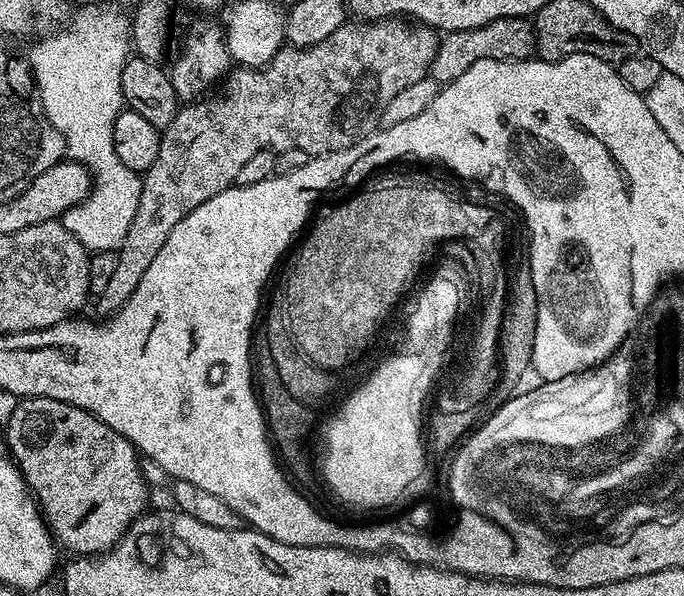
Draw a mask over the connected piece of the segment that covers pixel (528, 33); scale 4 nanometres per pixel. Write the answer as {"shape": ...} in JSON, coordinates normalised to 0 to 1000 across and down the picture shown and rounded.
{"shape":[[[763,27],[728,30],[719,37],[711,37],[708,44],[645,59],[632,99],[629,126],[648,144],[664,138],[674,124],[681,124],[681,117],[687,117],[687,111],[693,111],[693,104],[705,97],[769,101],[782,89],[782,84],[784,50],[776,32]]]}

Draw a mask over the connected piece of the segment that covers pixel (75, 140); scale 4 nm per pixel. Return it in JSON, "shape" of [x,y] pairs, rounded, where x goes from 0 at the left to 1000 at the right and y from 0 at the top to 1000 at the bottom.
{"shape":[[[129,7],[107,30],[101,47],[77,52],[48,74],[53,76],[47,89],[39,89],[38,99],[67,198],[82,213],[85,225],[91,225],[98,267],[126,279],[135,294],[135,320],[114,346],[94,356],[91,374],[130,424],[170,423],[190,386],[190,372],[196,372],[211,317],[206,290],[190,285],[190,279],[178,279],[173,258],[167,258],[167,205],[183,180],[178,111],[184,111],[190,92],[189,22],[174,20],[164,7]]]}

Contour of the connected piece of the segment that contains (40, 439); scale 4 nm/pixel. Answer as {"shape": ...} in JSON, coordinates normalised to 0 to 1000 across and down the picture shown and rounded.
{"shape":[[[54,664],[31,669],[25,678],[29,680],[12,698],[12,763],[22,772],[23,784],[34,795],[42,826],[53,834],[77,901],[92,918],[95,913],[105,930],[123,936],[159,926],[218,851],[219,814],[211,805],[205,760],[192,738],[173,728],[173,721],[155,715],[155,708],[137,701],[137,695],[114,681]]]}

